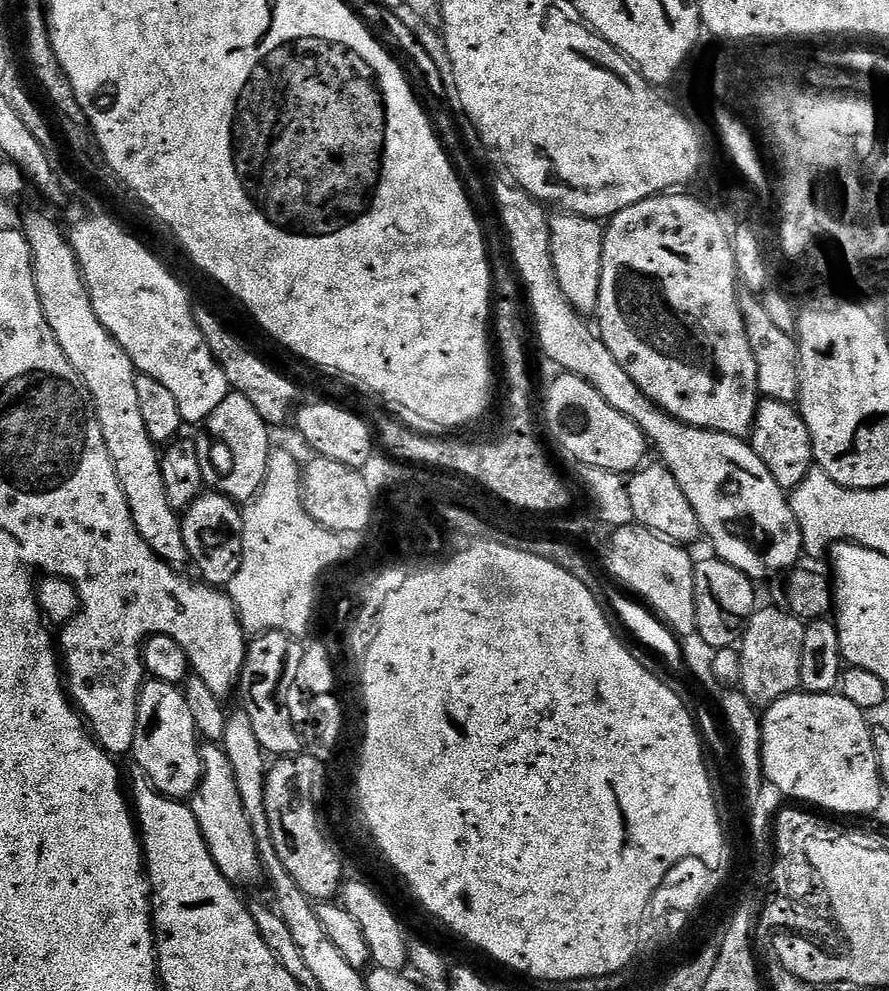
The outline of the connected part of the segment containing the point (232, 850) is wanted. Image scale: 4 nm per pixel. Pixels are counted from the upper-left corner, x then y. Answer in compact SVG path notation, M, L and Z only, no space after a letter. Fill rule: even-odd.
M208 742L201 747L200 756L204 759L204 776L190 797L190 807L194 818L200 823L206 846L222 874L233 885L256 884L262 880L262 869L258 846L246 818L242 794L238 794L238 782L230 758L226 758L223 747L216 742Z

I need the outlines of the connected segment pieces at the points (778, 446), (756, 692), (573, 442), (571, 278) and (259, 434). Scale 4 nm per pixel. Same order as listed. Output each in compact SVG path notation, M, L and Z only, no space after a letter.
M761 399L756 410L756 424L750 433L750 443L758 458L766 462L766 470L774 474L774 482L778 482L778 486L782 489L797 488L814 467L810 430L792 404Z
M783 607L763 608L753 612L752 619L749 620L738 644L742 662L738 688L755 706L773 704L778 698L789 696L801 687L800 671L806 627L805 621L798 619Z
M565 372L557 375L557 380L542 396L542 420L549 432L578 463L585 469L631 474L645 467L644 455L650 452L650 445L642 430L626 414L618 414L590 382Z
M560 212L549 219L552 235L552 261L562 286L562 294L581 314L592 314L596 311L600 283L602 282L602 246L604 245L605 225L588 216L575 216L573 212Z
M229 391L222 402L218 402L218 410L210 414L206 421L206 429L220 443L224 453L220 456L219 491L237 502L247 502L260 493L260 487L268 473L268 462L272 458L274 443L268 437L270 425L254 410L254 402L240 392Z

